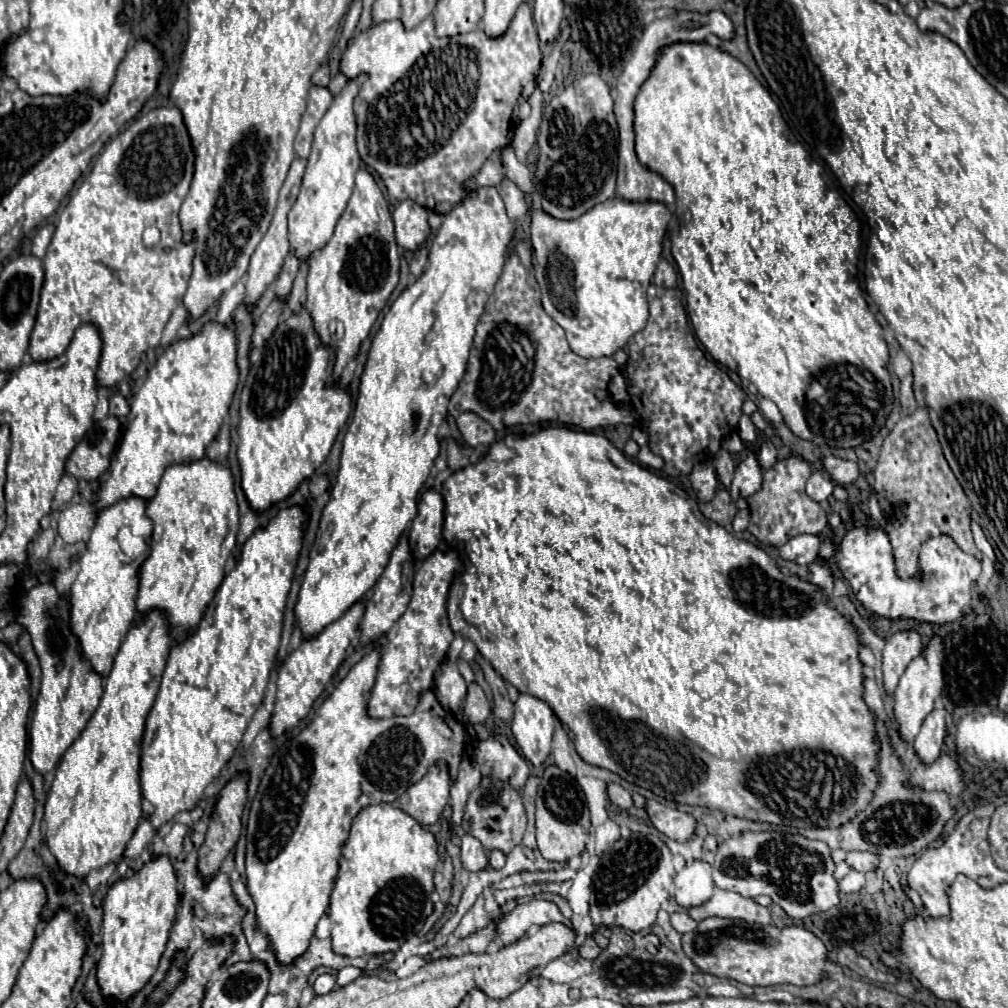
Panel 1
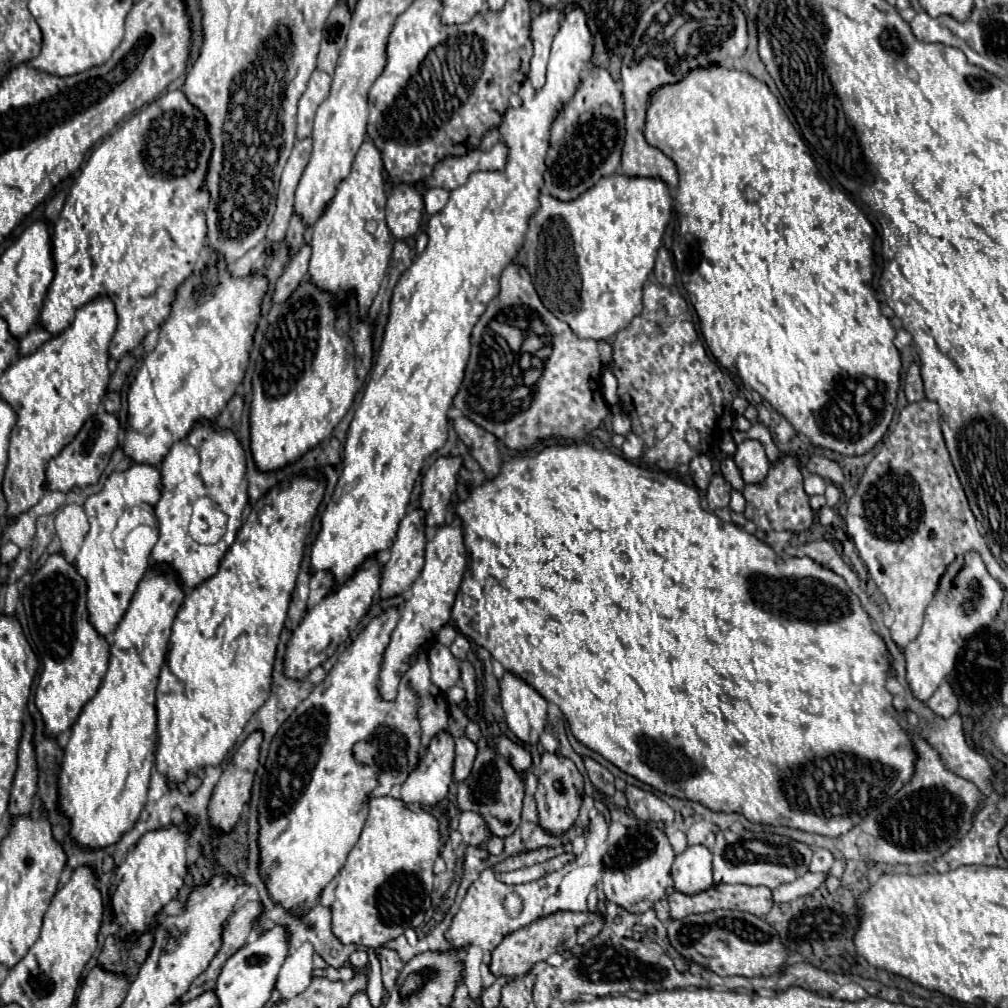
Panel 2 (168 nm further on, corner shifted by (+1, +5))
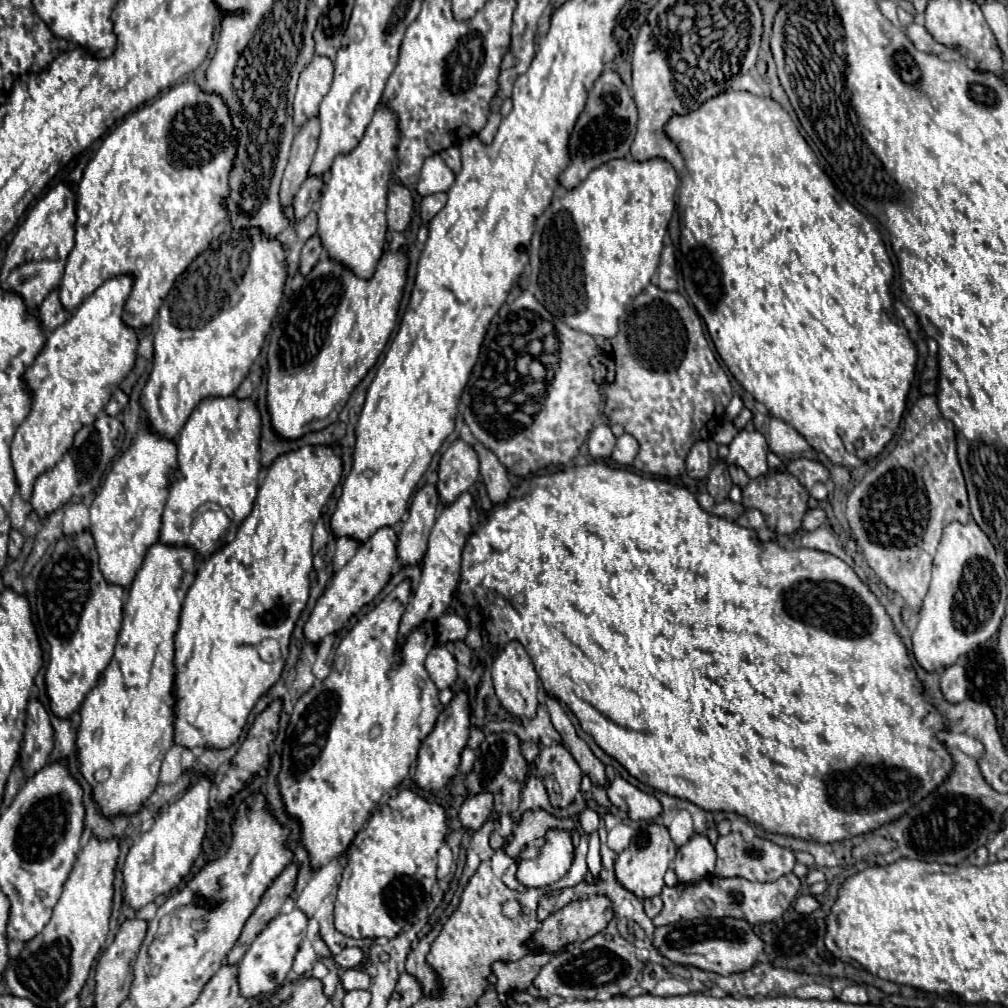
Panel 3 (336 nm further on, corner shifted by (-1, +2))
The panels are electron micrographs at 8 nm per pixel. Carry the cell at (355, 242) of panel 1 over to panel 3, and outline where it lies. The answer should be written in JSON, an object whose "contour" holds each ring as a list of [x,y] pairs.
{"contour":[[[379,104],[359,146],[351,154],[335,158],[319,200],[317,234],[321,238],[323,250],[331,260],[337,260],[341,266],[363,280],[369,280],[375,274],[377,262],[387,248],[385,208],[397,140],[399,134],[395,116],[391,116],[391,112]]]}

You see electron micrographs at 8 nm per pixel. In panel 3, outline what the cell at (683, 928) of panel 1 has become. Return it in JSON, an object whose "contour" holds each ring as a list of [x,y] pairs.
{"contour":[[[655,896],[655,898],[647,898],[647,900],[643,900],[643,906],[645,906],[645,914],[647,914],[649,918],[655,918],[655,916],[661,912],[663,902],[661,902],[659,896]]]}

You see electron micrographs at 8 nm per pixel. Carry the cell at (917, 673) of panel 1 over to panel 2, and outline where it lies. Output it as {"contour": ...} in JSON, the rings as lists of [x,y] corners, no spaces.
{"contour":[[[969,551],[947,567],[933,601],[925,611],[925,621],[921,633],[905,647],[907,657],[907,681],[917,699],[927,701],[939,683],[955,667],[959,649],[963,647],[967,635],[979,627],[987,627],[997,617],[997,611],[1003,601],[1003,587],[993,579],[977,551]]]}

